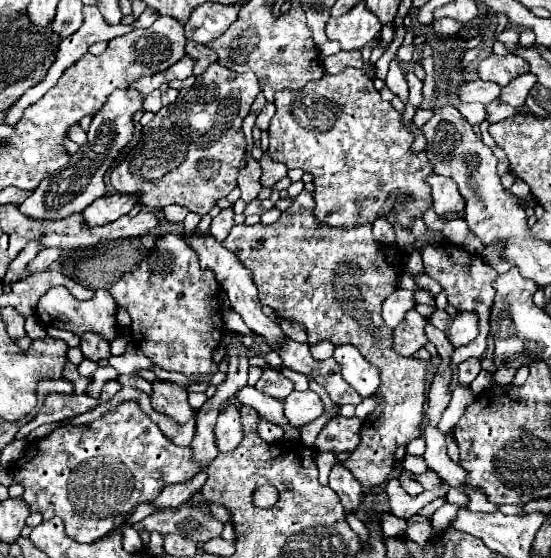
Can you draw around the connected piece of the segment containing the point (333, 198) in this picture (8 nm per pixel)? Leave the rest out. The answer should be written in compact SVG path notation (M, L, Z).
M348 67L346 71L342 71L340 75L324 75L320 81L310 81L304 89L300 91L290 91L290 89L284 89L280 93L276 93L276 99L274 99L274 105L276 105L276 113L270 121L270 129L268 129L268 135L270 135L270 147L268 147L268 155L274 159L274 161L280 161L284 163L286 167L300 167L302 171L314 175L314 201L316 201L316 219L326 223L326 225L332 225L332 227L354 227L358 223L372 223L374 219L378 217L384 217L386 221L390 223L400 223L402 227L408 227L414 219L422 217L422 213L426 209L432 207L432 193L430 193L430 187L426 185L426 177L432 173L432 167L428 165L428 159L424 157L424 151L422 153L412 153L410 151L410 145L414 141L414 135L406 131L404 123L402 123L402 115L386 101L380 99L380 93L374 89L374 83L370 81L370 77L362 71L362 69L354 69L354 67Z

